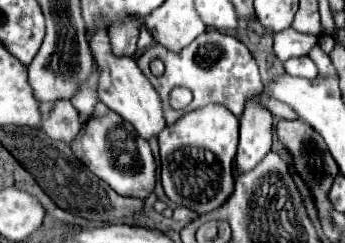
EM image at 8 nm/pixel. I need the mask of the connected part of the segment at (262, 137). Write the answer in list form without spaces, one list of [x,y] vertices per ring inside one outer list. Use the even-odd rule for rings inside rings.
[[[257,94],[249,96],[245,110],[239,118],[239,150],[237,150],[237,172],[255,168],[255,164],[271,150],[273,124],[271,112],[257,102]]]

